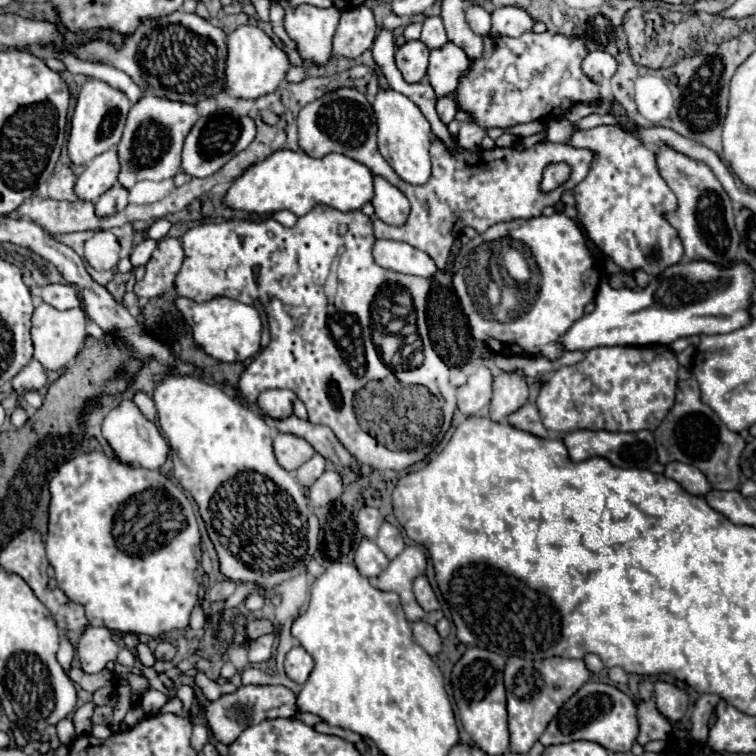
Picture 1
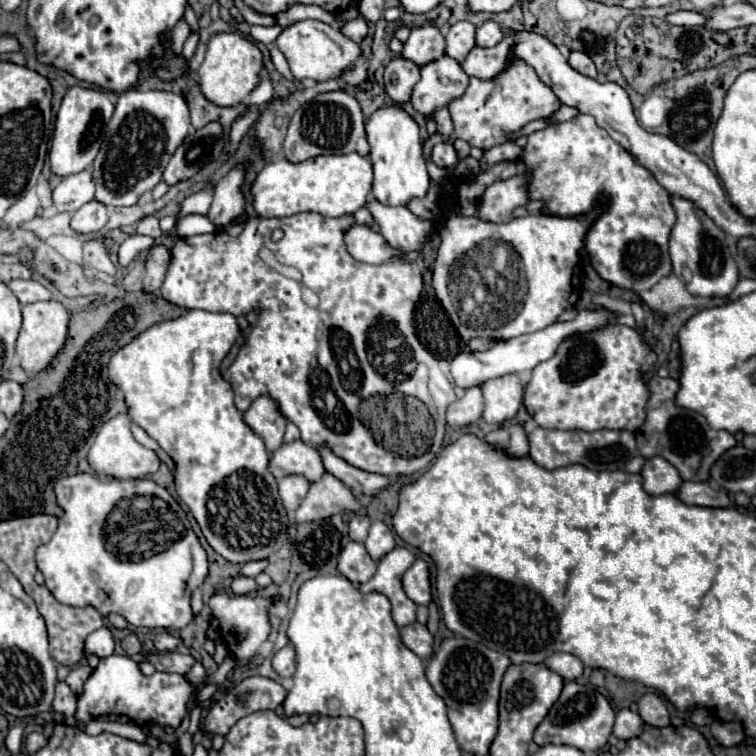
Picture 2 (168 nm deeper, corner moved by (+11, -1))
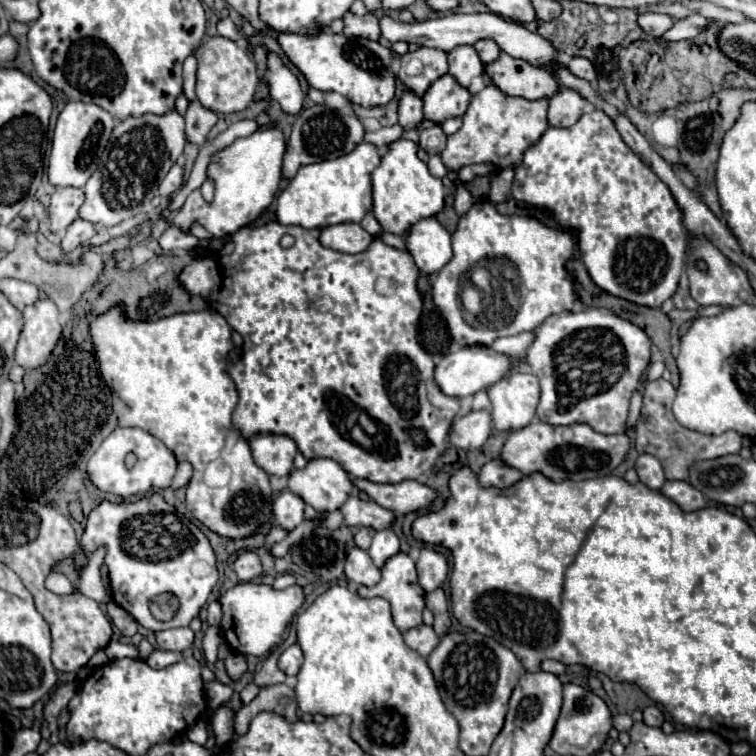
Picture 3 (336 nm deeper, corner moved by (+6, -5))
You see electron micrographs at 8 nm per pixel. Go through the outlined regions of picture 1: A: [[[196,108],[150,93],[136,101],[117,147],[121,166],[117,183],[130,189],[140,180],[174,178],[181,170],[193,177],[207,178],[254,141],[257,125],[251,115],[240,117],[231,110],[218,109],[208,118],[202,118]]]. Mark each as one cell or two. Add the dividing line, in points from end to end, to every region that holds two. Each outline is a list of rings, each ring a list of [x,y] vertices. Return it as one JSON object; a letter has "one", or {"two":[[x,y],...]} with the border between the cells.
{"A":{"two":[[199,117],[185,135],[180,153],[181,169]]}}

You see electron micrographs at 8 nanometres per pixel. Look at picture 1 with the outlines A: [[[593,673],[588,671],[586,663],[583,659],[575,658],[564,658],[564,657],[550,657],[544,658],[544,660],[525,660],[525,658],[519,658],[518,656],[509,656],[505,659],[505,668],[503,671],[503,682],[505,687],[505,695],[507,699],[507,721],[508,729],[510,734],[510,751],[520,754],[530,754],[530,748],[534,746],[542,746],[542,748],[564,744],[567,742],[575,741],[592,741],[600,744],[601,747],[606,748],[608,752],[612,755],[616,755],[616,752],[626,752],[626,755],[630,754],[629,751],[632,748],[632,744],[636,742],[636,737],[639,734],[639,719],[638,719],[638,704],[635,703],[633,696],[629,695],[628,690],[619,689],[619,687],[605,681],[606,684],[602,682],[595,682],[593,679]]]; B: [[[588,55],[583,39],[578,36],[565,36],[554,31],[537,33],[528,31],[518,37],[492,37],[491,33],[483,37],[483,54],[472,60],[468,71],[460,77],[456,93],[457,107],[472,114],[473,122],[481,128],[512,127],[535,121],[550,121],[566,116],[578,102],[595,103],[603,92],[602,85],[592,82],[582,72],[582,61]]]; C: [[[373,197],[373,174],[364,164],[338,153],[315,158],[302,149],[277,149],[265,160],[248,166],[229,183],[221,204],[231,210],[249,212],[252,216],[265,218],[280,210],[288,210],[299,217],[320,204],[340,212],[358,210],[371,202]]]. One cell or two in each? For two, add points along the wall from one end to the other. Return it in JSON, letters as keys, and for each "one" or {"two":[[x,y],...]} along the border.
{"A":{"two":[[593,679],[586,681],[559,708],[539,736],[539,743]]},"B":"one","C":"one"}

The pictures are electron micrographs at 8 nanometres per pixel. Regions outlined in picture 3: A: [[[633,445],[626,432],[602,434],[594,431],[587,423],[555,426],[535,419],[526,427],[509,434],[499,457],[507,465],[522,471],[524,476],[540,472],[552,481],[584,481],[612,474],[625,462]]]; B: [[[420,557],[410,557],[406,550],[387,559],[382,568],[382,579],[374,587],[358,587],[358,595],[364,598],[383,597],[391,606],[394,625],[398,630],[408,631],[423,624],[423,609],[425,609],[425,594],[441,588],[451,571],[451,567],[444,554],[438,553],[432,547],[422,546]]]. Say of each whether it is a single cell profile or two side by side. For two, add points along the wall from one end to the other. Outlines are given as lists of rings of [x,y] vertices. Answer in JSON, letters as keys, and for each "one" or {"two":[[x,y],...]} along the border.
{"A":"one","B":{"two":[[416,557],[414,561],[417,582],[425,593]]}}

